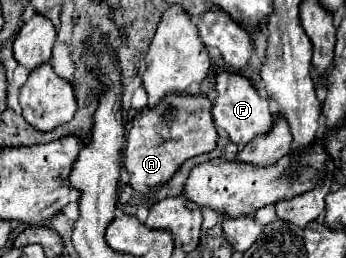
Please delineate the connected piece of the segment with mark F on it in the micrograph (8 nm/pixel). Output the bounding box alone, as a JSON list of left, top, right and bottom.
[212,71,274,147]

